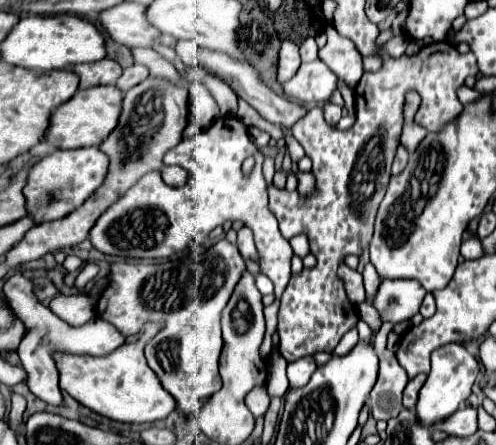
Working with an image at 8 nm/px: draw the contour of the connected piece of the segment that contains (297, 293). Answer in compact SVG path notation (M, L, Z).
M448 41L432 43L412 57L386 57L380 71L364 73L362 81L354 89L356 123L348 131L336 131L326 125L320 107L312 107L292 125L294 139L304 147L312 161L316 189L312 195L302 197L298 191L268 185L270 209L278 219L280 233L286 239L298 233L308 235L310 251L318 263L312 269L302 269L300 275L292 275L280 301L278 349L286 361L296 361L318 351L332 353L342 335L358 323L356 307L348 301L344 283L336 275L336 269L346 255L360 255L372 239L374 215L390 181L390 165L400 143L406 91L414 89L422 97L416 123L428 131L440 131L448 121L462 113L462 103L456 97L456 89L464 85L468 75L478 75L476 57L472 57L472 53L460 55Z

